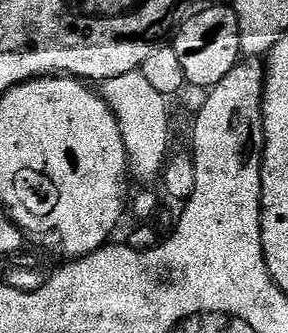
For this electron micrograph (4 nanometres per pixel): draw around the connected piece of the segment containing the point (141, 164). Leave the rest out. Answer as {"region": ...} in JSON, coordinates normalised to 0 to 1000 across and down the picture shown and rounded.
{"region":[[[490,210],[431,216],[431,228],[389,228],[351,249],[354,297],[389,324],[403,360],[417,372],[417,402],[431,408],[431,444],[451,495],[451,532],[469,550],[535,547],[566,532],[590,450],[590,315],[594,309],[528,264]]]}

